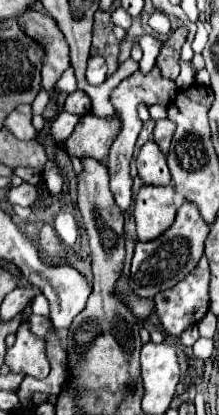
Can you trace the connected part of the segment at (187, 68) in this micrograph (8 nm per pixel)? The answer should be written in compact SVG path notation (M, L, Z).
M181 61L181 73L179 73L175 85L177 85L179 89L187 89L187 87L193 85L193 81L195 81L195 69L193 69L193 63Z

